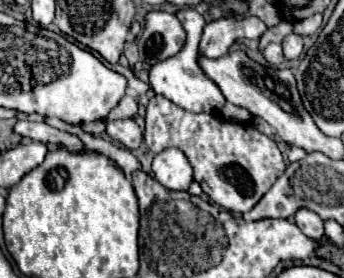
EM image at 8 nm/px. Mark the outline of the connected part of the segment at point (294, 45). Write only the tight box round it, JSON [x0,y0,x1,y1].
[282,33,304,59]

